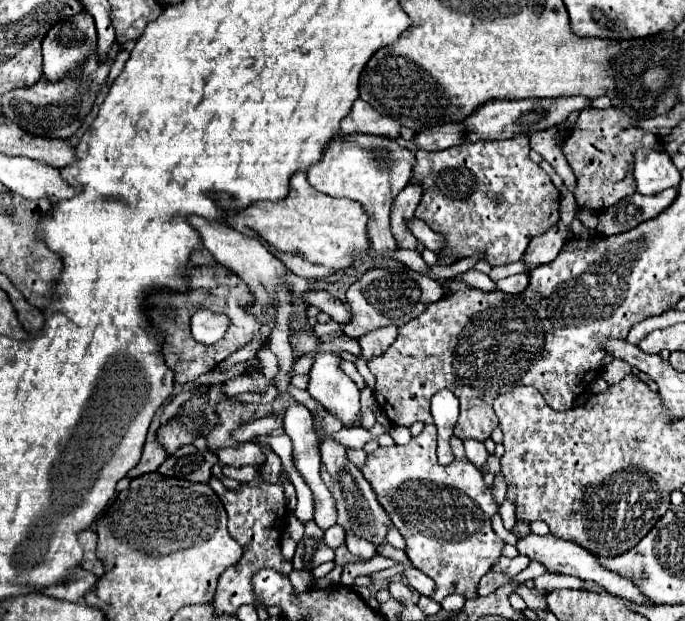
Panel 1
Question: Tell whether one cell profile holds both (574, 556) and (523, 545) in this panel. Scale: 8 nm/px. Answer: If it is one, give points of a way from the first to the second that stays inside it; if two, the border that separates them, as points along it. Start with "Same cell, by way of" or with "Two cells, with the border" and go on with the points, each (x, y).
Same cell, by way of (525, 545)

